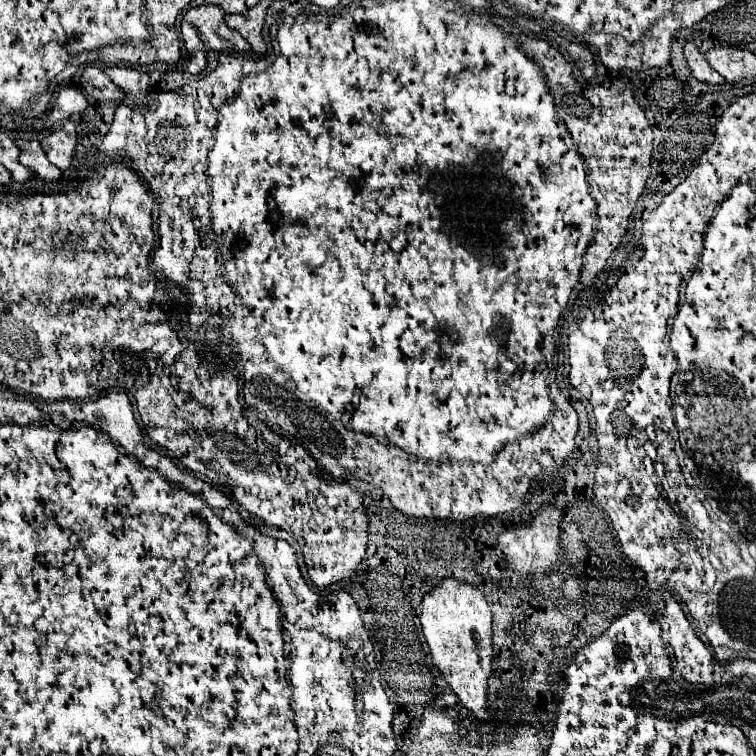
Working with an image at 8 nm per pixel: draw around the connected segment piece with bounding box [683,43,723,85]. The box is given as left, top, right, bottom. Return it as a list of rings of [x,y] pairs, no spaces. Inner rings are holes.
[[[685,43],[683,55],[685,55],[685,61],[687,61],[687,65],[689,65],[689,69],[691,69],[691,73],[695,75],[697,81],[703,81],[703,83],[709,83],[709,85],[723,83],[723,77],[705,61],[703,53],[697,49],[695,43]]]

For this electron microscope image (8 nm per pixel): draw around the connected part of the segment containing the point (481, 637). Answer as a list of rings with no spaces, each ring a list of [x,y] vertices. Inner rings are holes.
[[[445,579],[423,597],[421,627],[433,665],[445,677],[461,705],[469,705],[479,721],[487,721],[487,679],[493,673],[493,629],[491,609],[483,593],[457,579]]]

